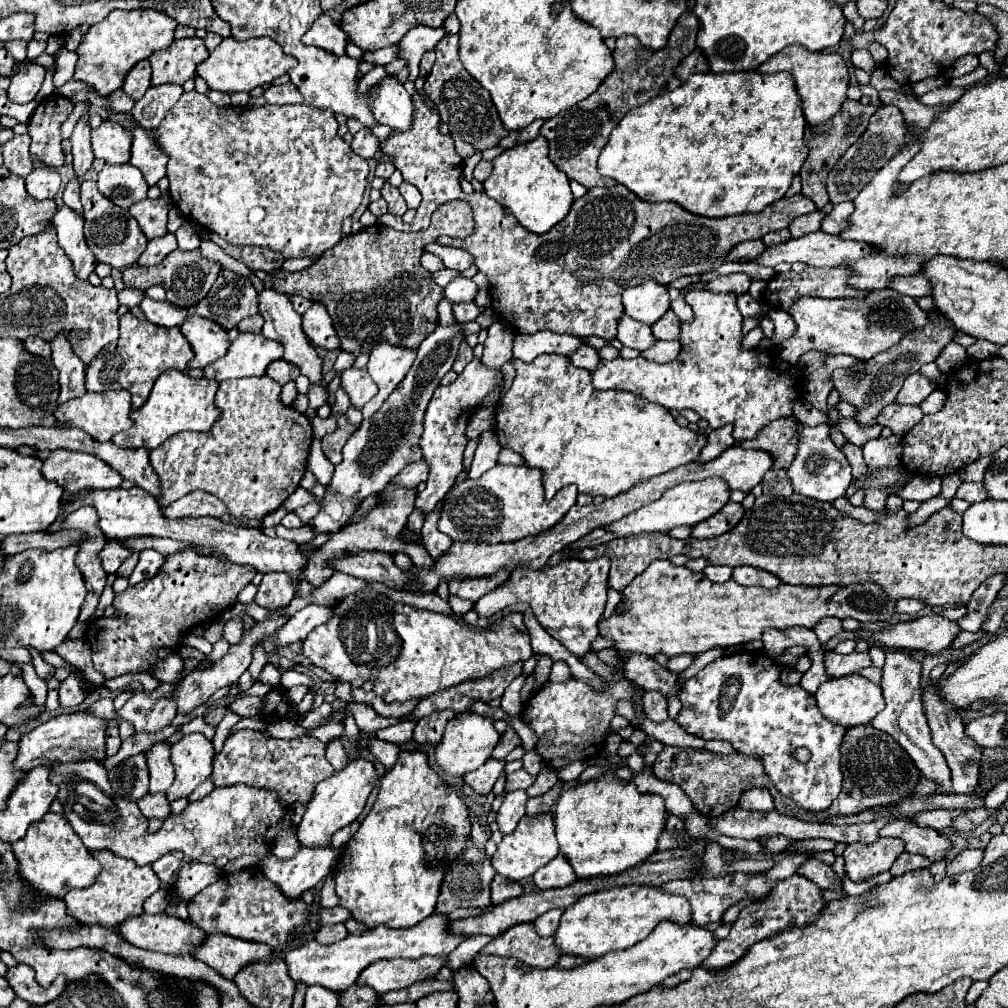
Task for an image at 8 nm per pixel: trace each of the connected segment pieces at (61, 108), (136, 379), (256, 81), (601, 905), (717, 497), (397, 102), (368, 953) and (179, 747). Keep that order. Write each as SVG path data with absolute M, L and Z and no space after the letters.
M52 93L36 107L28 123L28 133L32 137L30 153L48 167L64 165L60 125L68 119L72 109L74 103L68 97L60 93Z
M130 311L120 317L120 337L116 343L108 343L86 367L86 389L88 391L110 391L126 389L132 395L132 409L140 409L154 385L154 381L168 369L184 371L192 361L194 353L182 335L180 327L164 329L160 325L140 321Z
M226 37L206 61L202 61L196 73L208 83L210 89L232 93L232 91L252 91L258 85L272 83L276 77L286 75L288 69L296 65L294 57L288 57L276 41L270 37L252 37L248 41L236 41L234 37Z
M652 885L614 887L584 895L580 901L570 905L564 911L554 933L554 943L562 955L574 955L592 961L610 951L620 951L636 945L638 941L648 937L662 919L690 923L690 903L686 901L686 897L664 893L660 887Z
M710 477L710 479L702 479L702 481L690 481L690 483L680 483L672 489L668 489L660 499L648 503L646 507L630 513L628 517L606 525L604 529L612 531L616 537L628 537L628 535L636 535L636 533L652 533L652 531L670 531L678 525L696 525L708 517L712 517L716 511L720 511L726 501L730 497L730 489L726 485L726 481L722 481L720 477Z
M390 75L378 81L376 93L378 97L370 103L376 121L396 131L412 129L412 99L404 85Z
M434 913L420 921L414 927L408 929L390 929L386 925L378 925L376 929L370 929L362 935L350 933L344 941L338 941L334 945L318 945L314 939L308 941L302 947L290 949L284 955L284 961L288 965L288 973L294 981L304 981L306 985L320 985L332 991L344 991L348 985L356 983L356 977L360 971L374 963L376 959L420 959L420 957L442 957L454 951L466 937L460 937L460 933L452 933L450 919L442 913Z
M202 733L182 737L170 749L176 779L166 793L168 801L188 797L202 781L212 775L214 747Z

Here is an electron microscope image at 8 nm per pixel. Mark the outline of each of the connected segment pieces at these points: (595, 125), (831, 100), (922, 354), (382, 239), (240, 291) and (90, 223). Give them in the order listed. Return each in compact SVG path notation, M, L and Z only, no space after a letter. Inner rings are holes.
M684 11L676 23L676 27L670 33L668 45L660 51L646 49L638 43L636 37L618 37L616 49L614 49L614 69L612 73L600 83L600 87L586 99L582 99L572 109L566 109L564 113L558 113L556 117L548 119L544 127L540 129L540 135L544 135L550 143L550 159L556 163L560 171L564 171L570 179L576 179L586 189L592 187L614 187L616 181L602 177L596 169L596 161L604 145L608 143L608 137L612 129L622 121L622 117L630 111L630 107L644 105L652 97L672 91L680 85L676 83L674 69L678 63L690 55L696 49L696 33L698 33L698 21L692 11Z
M792 45L788 49L782 49L776 53L776 57L770 57L768 63L758 67L760 73L776 73L776 71L790 71L796 81L796 89L802 97L802 111L810 125L820 125L840 113L844 101L846 101L846 89L850 83L848 67L844 59L838 53L810 53L804 47Z
M930 321L924 329L908 333L898 345L894 345L888 351L878 353L876 357L866 361L866 365L860 373L850 371L850 369L832 371L830 381L834 383L834 389L840 393L840 399L856 407L856 417L854 417L856 423L860 427L874 427L876 417L880 415L880 409L884 409L884 405L890 405L894 401L904 379L912 373L918 373L918 369L924 363L934 361L938 357L938 353L952 341L952 333L954 333L954 325L950 321L946 321L942 325L936 325Z
M448 201L434 211L428 229L416 233L404 233L404 231L388 229L386 225L380 223L372 225L354 235L342 237L338 245L324 251L316 259L316 263L312 263L302 271L296 273L278 271L274 275L274 289L278 293L302 295L306 299L324 303L330 317L334 319L334 329L340 337L340 349L356 357L360 353L370 353L378 341L388 341L390 345L406 345L406 349L418 349L424 337L428 337L428 333L432 333L438 327L438 303L442 301L442 293L444 293L444 289L432 281L430 273L420 267L420 255L424 253L424 245L436 243L436 239L442 235L468 237L472 229L474 229L472 207L466 201Z
M222 269L220 277L212 285L212 293L208 293L194 311L200 317L224 325L224 329L232 329L244 317L258 313L258 295L250 279Z
M84 181L80 195L82 195L84 217L86 217L84 235L86 235L86 243L92 249L96 261L108 263L116 269L134 265L148 245L148 239L140 233L140 225L136 225L136 219L126 209L120 209L108 197L104 197L98 191L96 181Z

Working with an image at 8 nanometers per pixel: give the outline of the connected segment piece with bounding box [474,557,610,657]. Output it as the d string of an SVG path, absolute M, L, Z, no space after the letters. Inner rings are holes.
M598 557L592 561L582 559L566 559L556 567L550 569L518 569L510 581L502 587L494 589L492 593L484 595L476 605L474 611L478 617L494 617L496 613L504 611L508 605L514 603L528 603L536 615L536 619L544 625L544 629L558 639L568 651L576 655L584 655L590 651L590 643L598 635L598 623L604 615L606 607L606 591L608 591L608 571L610 561L608 557Z

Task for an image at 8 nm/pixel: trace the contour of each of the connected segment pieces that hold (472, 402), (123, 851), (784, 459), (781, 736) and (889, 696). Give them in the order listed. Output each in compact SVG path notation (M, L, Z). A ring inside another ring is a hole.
M474 359L464 367L464 371L458 375L458 379L446 387L438 387L432 395L432 401L426 409L424 417L424 433L420 439L420 447L424 453L424 459L428 461L430 475L426 481L426 489L418 495L416 507L422 509L424 513L430 513L436 503L444 497L444 493L452 487L456 475L462 471L462 455L468 443L466 429L470 423L470 417L478 411L480 403L488 393L494 389L504 387L504 375L500 369L488 369L480 359Z
M96 759L70 761L70 763L56 761L56 763L48 763L48 767L50 767L50 781L60 787L58 799L64 805L64 815L72 823L74 831L80 835L84 845L92 851L110 849L120 857L136 861L136 865L150 865L158 857L166 855L168 851L182 851L192 861L200 859L200 855L212 855L212 857L226 855L228 859L238 859L242 855L258 855L262 861L264 857L272 855L272 845L278 833L292 829L290 811L278 801L276 793L272 793L270 789L256 789L250 785L232 785L232 787L214 789L204 799L190 803L180 815L172 815L168 821L164 821L160 831L156 833L148 833L148 821L140 813L138 805L128 799L116 801L118 815L112 823L90 821L76 815L72 803L68 803L70 773L74 773L76 779L86 779L94 783L108 797L114 797L108 781L108 771L102 767L102 763L98 763Z
M794 417L786 419L776 419L770 425L766 425L756 439L752 441L742 441L744 449L760 449L760 451L768 451L774 455L774 469L788 469L788 465L794 461L796 457L796 449L800 443L800 433L796 433L798 429L798 421Z
M752 651L752 653L734 653L734 655L720 657L720 659L712 661L712 663L708 663L708 665L696 675L696 677L684 681L684 685L682 685L682 689L680 689L682 711L680 711L678 723L682 725L682 729L686 729L686 731L692 733L692 735L698 735L698 737L702 737L702 739L726 739L726 741L732 743L732 747L734 747L736 751L740 751L740 753L752 753L752 755L756 755L756 757L762 757L766 773L770 775L774 787L776 787L782 795L786 795L788 799L792 799L794 803L798 803L798 805L800 805L802 809L806 809L806 811L826 811L826 809L832 805L832 801L838 797L840 787L842 787L842 771L840 771L840 741L842 741L846 729L840 727L840 725L834 725L834 723L830 723L826 717L822 717L822 713L820 713L818 707L816 707L816 699L814 699L808 691L804 691L800 685L784 685L784 683L780 683L780 679L778 679L780 671L782 671L782 667L780 667L772 657L768 657L768 655L760 653L760 651ZM796 747L808 747L808 749L810 749L810 753L812 753L810 763L800 765L796 759L790 757L790 753L792 753Z
M890 651L886 653L886 663L882 667L882 695L886 699L886 707L870 721L874 729L880 729L888 735L892 735L912 757L916 767L922 771L924 777L930 777L930 781L936 781L944 793L952 793L952 773L948 769L948 763L944 761L944 755L936 749L936 745L930 739L930 729L922 711L922 691L920 691L920 661L914 655L902 653L902 651Z

